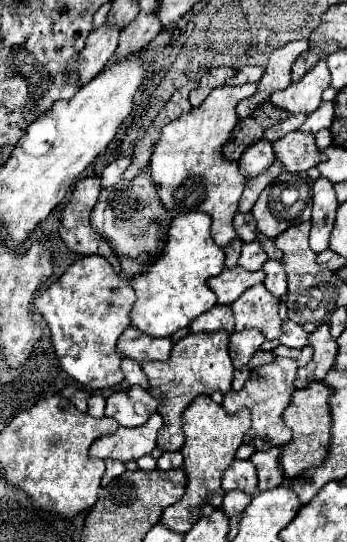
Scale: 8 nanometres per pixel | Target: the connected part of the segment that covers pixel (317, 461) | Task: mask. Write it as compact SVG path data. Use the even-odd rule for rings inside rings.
M309 381L303 389L295 389L289 407L283 411L283 423L293 431L293 437L289 443L281 449L279 467L281 473L291 479L297 473L303 473L309 467L321 465L321 461L327 457L329 447L329 433L331 433L331 413L329 413L329 387L323 385L323 381Z

